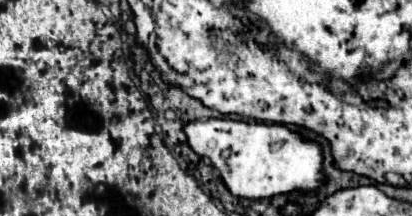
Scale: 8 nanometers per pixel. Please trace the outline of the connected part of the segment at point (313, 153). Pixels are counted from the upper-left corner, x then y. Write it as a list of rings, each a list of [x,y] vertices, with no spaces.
[[[197,119],[183,125],[189,147],[207,157],[211,167],[219,171],[221,181],[235,197],[265,199],[289,191],[315,191],[321,181],[321,147],[313,141],[303,141],[285,125],[243,123],[229,119]]]

